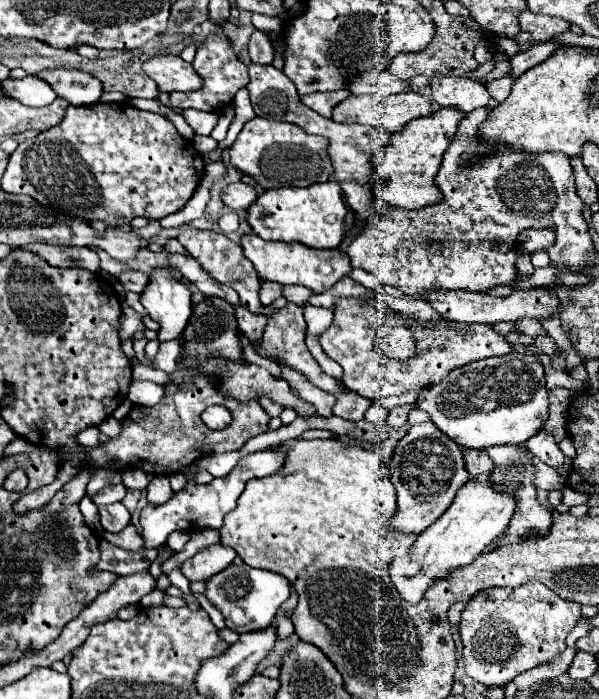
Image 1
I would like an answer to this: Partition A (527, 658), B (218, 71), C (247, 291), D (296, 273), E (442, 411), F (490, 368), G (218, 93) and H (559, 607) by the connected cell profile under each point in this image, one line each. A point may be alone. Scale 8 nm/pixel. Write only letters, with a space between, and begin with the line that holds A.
A H
B G
C
D
E F

